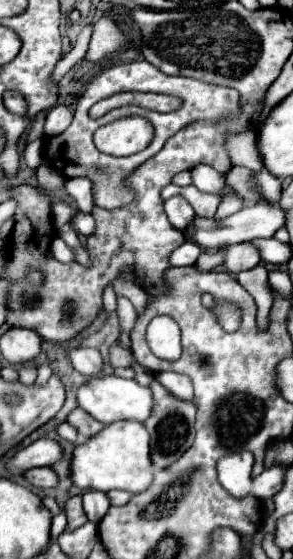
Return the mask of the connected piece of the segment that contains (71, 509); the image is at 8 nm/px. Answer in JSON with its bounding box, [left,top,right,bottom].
[65,496,87,530]

